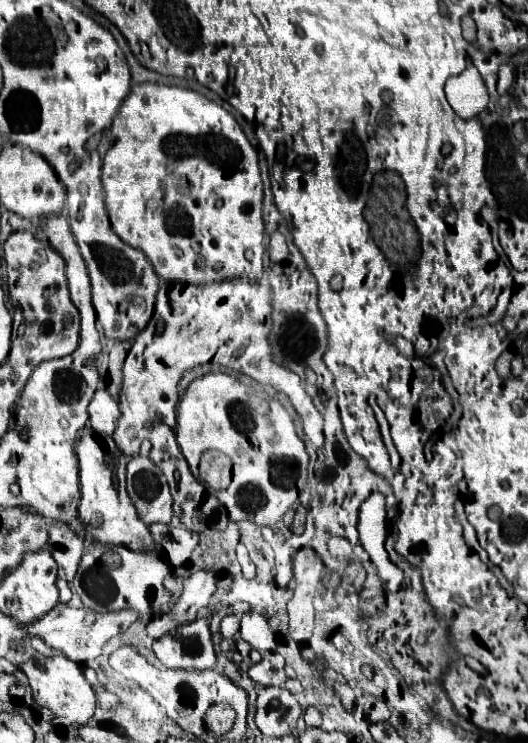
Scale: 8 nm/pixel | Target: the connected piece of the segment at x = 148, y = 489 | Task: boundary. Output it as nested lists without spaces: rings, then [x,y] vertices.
[[[140,454],[130,458],[126,486],[142,522],[170,522],[172,496],[168,490],[168,482],[148,456]]]

